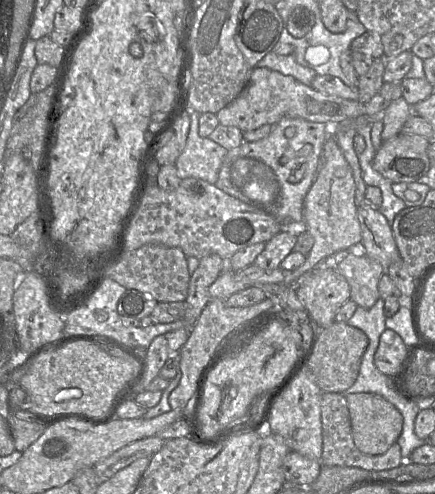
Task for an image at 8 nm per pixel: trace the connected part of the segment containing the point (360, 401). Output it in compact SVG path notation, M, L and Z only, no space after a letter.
M352 393L346 396L346 400L353 441L360 452L369 456L382 455L397 442L402 432L403 417L392 403L375 393Z

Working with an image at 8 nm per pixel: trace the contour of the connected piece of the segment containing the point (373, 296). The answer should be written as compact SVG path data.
M348 250L334 255L338 255L337 272L349 284L350 299L362 308L371 308L380 298L378 282L386 268L367 255L355 255Z

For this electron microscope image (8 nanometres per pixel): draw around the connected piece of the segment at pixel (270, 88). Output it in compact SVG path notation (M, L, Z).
M254 67L240 95L217 113L219 123L235 126L243 132L277 124L283 117L303 118L312 122L338 124L364 115L364 105L354 100L321 93L292 76L265 67Z

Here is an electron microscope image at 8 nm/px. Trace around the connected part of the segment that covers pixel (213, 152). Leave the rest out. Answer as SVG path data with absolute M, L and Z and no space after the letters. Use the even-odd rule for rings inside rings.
M195 110L188 112L191 124L187 143L175 163L178 176L181 179L199 178L215 184L228 150L209 137L201 137L199 135L200 113Z

